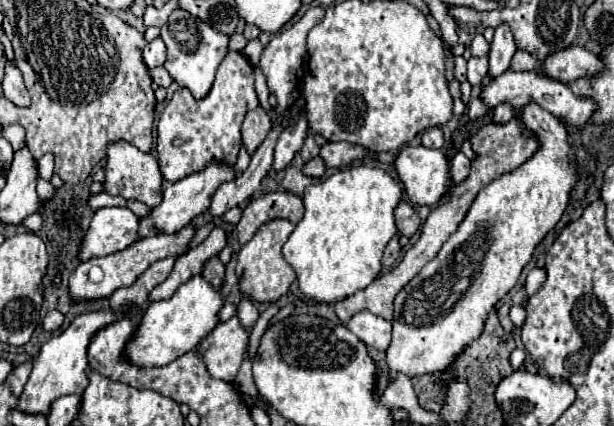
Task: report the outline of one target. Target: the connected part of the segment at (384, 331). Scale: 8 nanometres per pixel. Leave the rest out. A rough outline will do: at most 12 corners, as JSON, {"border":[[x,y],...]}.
{"border":[[370,312],[352,316],[346,328],[368,348],[386,350],[392,324]]}

